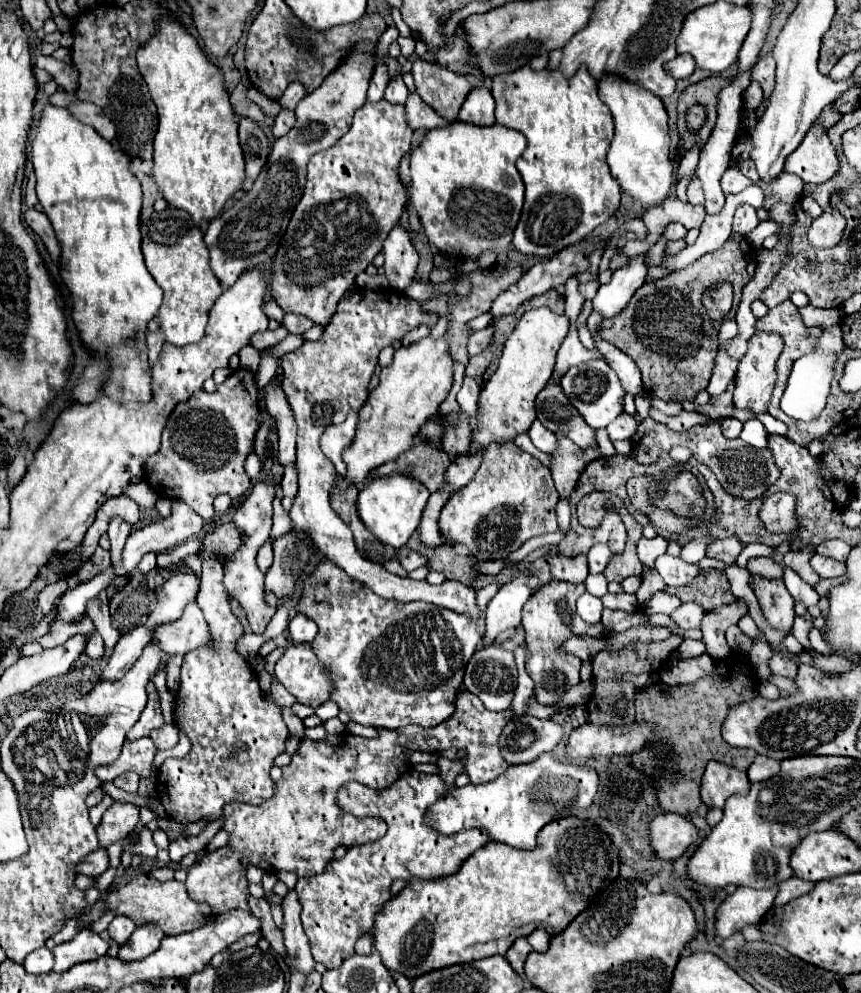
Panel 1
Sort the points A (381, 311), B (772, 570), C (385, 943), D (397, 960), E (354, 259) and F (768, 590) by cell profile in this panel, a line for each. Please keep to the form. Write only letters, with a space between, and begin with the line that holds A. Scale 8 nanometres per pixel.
A
B
C D
E
F

